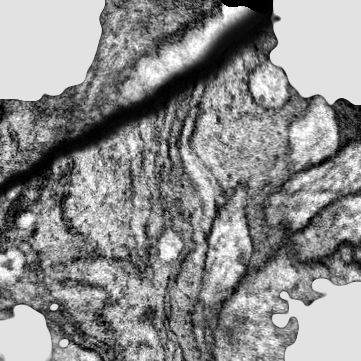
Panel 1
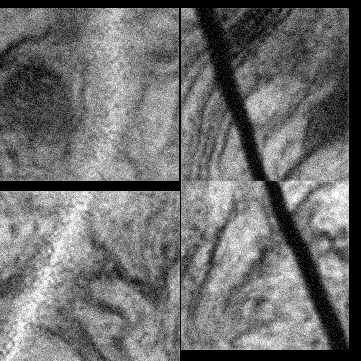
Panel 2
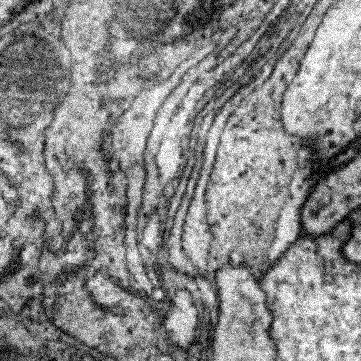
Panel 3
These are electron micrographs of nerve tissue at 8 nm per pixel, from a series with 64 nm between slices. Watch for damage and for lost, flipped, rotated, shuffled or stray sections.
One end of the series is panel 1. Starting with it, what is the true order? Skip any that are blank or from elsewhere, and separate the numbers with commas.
1, 2, 3

